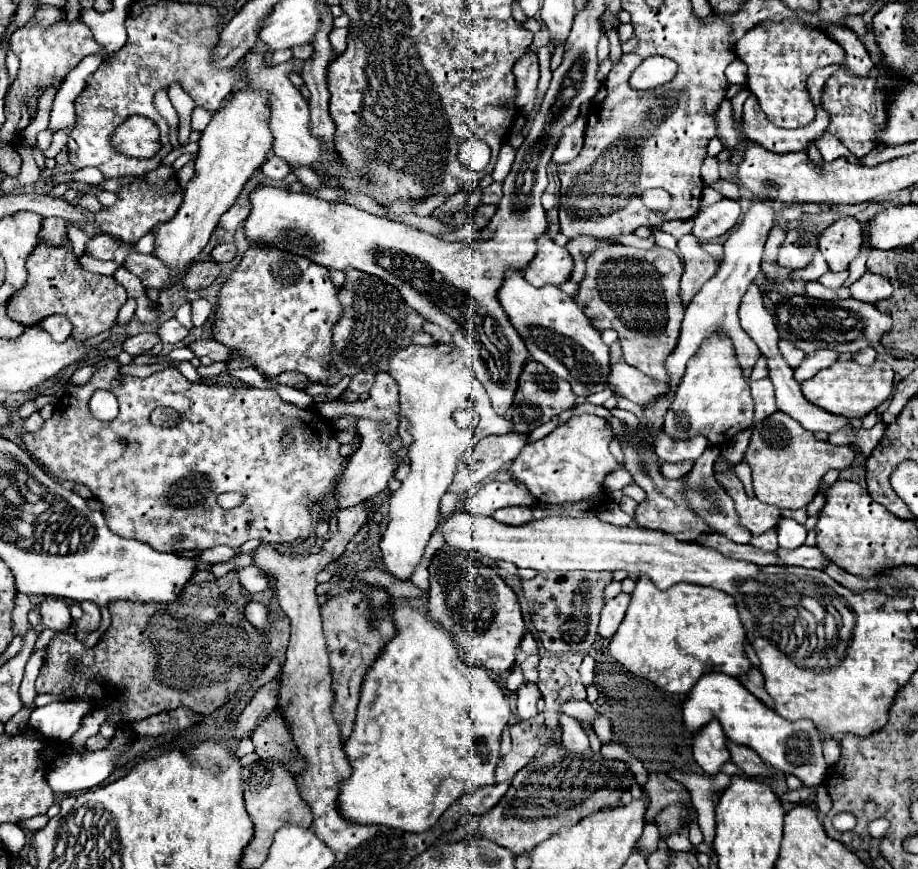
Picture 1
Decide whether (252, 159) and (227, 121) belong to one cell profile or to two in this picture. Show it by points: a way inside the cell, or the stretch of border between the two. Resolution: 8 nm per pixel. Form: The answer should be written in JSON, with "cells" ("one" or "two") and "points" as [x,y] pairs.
{"cells":"one","points":[[236,154]]}

